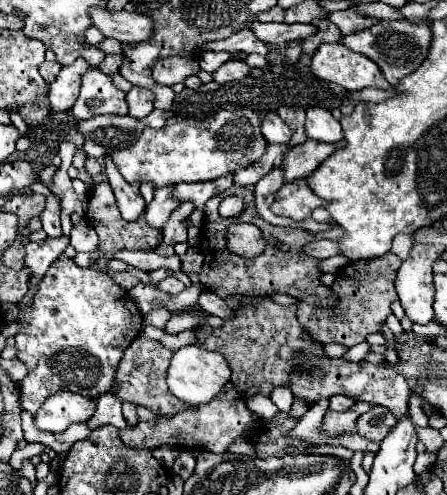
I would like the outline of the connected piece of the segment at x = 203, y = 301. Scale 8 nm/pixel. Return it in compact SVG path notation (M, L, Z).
M203 294L199 298L199 306L203 312L207 312L211 316L219 316L221 320L231 320L235 316L235 312L227 306L227 302L217 298L217 294Z

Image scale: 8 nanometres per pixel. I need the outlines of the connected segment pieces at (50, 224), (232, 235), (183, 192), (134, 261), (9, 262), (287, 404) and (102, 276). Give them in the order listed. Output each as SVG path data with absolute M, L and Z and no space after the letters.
M53 194L47 196L47 204L45 204L43 212L39 214L39 218L41 218L43 230L47 232L47 236L59 238L61 222L59 222L59 200L57 200L57 196L53 196Z
M231 224L227 226L227 248L241 258L251 258L263 252L265 240L253 224Z
M229 174L229 186L225 184L225 178L217 178L217 182L193 182L193 184L177 184L173 194L177 194L177 198L181 202L189 200L193 202L197 208L205 208L205 202L215 196L221 194L223 190L233 186L233 174Z
M119 250L115 258L131 264L135 268L147 270L147 272L157 270L157 268L171 268L173 272L177 272L181 266L181 260L177 254L171 258L165 258L165 256L155 254L153 250Z
M18 233L17 236L19 236L19 238L17 237L16 242L3 251L1 259L6 266L15 270L20 270L24 267L25 251L20 250L22 249L21 234Z
M282 386L276 387L271 393L270 398L278 410L282 412L289 412L294 400L291 390Z
M61 254L43 276L35 298L19 310L17 322L21 324L21 330L15 336L17 358L25 362L29 370L21 382L21 408L35 416L41 402L59 390L77 392L93 400L105 394L113 386L113 378L125 348L141 332L139 326L143 324L143 316L133 298L129 298L129 292L121 290L109 274L93 268L79 268L71 258L67 258L67 254Z

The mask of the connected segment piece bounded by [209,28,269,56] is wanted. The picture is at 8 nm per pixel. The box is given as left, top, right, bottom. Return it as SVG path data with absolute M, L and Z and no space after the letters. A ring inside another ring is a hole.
M249 28L237 32L235 36L231 36L231 38L227 38L227 40L211 42L211 44L209 44L209 50L215 50L215 52L225 50L225 52L231 52L231 54L235 54L235 52L257 52L257 54L263 56L267 56L267 52L269 52L267 46L265 46L265 44L253 34L253 30L249 30Z

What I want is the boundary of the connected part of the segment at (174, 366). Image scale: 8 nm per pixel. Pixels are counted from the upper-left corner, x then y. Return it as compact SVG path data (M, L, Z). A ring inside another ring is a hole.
M185 346L177 350L171 360L171 366L167 372L167 384L169 384L169 390L179 400L189 404L205 404L223 390L223 386L229 382L229 376L231 376L229 364L219 352L209 352L203 346Z

